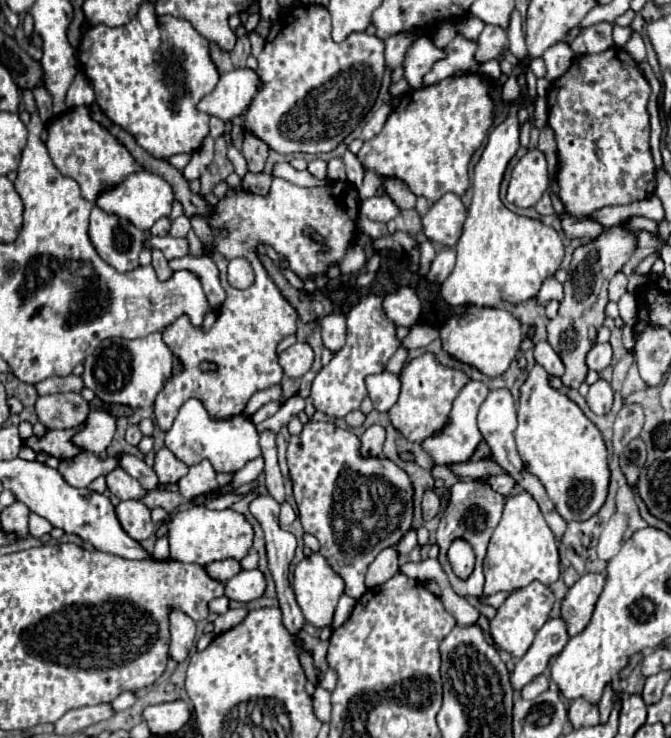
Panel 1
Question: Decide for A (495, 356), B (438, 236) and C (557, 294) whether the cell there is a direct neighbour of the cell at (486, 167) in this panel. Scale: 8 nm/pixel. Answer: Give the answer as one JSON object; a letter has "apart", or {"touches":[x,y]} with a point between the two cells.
{"A":{"touches":[487,306]},"B":{"touches":[463,228]},"C":{"touches":[541,285]}}

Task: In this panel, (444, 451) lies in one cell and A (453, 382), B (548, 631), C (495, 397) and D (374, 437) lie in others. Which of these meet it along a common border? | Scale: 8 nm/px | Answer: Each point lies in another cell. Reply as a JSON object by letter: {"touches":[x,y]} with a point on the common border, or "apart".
{"A":{"touches":[448,415]},"B":"apart","C":{"touches":[477,414]},"D":"apart"}

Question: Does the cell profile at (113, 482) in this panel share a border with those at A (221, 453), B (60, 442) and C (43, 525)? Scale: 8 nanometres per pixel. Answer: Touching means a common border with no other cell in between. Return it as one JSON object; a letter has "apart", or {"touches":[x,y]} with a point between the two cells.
{"A":"apart","B":"apart","C":"apart"}

